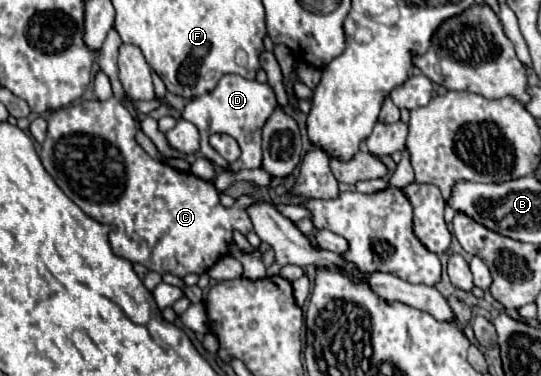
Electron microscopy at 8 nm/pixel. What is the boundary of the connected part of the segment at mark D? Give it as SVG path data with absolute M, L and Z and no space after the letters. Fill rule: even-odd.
M228 74L224 76L218 86L198 98L194 98L192 102L186 104L182 116L192 122L198 130L200 130L200 154L204 158L208 158L210 162L214 162L216 166L230 170L230 172L238 172L238 170L252 170L252 168L260 168L262 166L262 148L260 148L260 136L262 136L262 128L268 120L268 116L274 112L274 108L278 106L274 90L268 84L260 84L256 80L246 80L242 76L234 76ZM216 132L224 132L232 138L238 140L240 148L242 148L242 156L228 164L208 142L210 134Z

